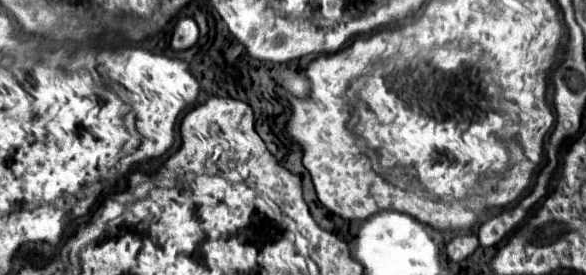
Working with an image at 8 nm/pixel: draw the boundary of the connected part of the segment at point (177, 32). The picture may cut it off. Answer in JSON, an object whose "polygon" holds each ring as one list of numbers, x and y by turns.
{"polygon":[[188,16,180,18,176,22,174,32,172,32,172,40,170,40,172,48,174,50,186,50,186,48,194,46,196,40,198,40,198,26,196,26,196,22,192,18,188,18]]}

